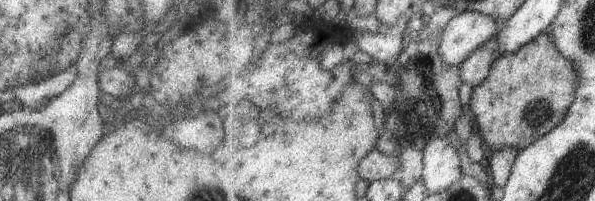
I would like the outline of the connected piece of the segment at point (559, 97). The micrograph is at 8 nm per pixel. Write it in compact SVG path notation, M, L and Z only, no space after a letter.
M548 33L517 52L500 55L489 78L473 88L469 107L489 153L506 146L520 152L561 126L576 101L578 82L573 63L558 51Z

